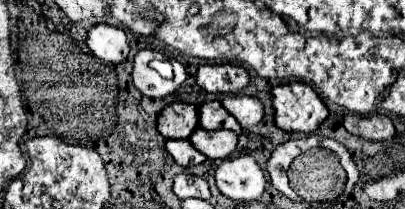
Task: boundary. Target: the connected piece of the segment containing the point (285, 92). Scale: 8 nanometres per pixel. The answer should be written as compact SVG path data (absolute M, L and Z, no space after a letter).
M288 82L270 90L274 124L286 132L316 132L328 118L320 96L304 82Z

